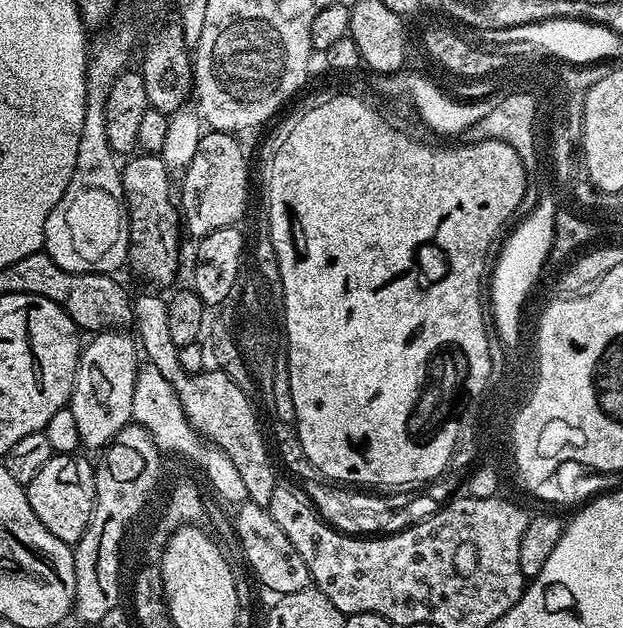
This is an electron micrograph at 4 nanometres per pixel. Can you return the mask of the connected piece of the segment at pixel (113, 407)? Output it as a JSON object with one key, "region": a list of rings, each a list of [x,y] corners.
{"region":[[[100,332],[95,335],[92,343],[85,345],[80,352],[80,363],[72,381],[72,396],[70,409],[77,424],[80,446],[89,446],[93,452],[99,452],[118,436],[123,426],[133,421],[132,401],[134,400],[135,384],[137,382],[138,346],[133,335],[128,332]]]}

